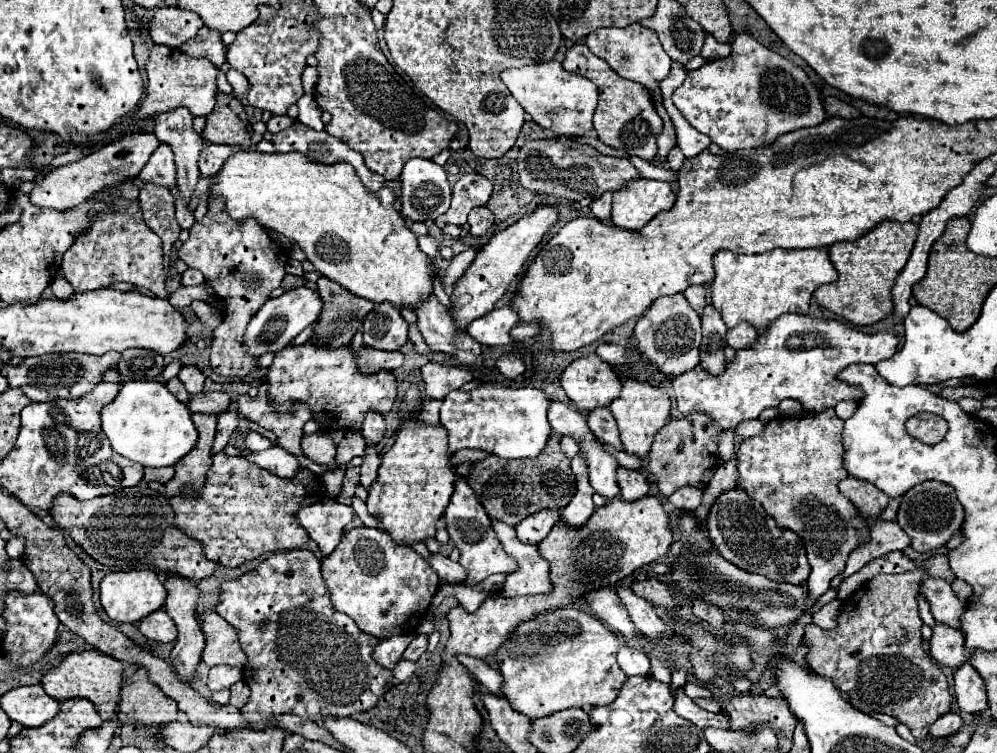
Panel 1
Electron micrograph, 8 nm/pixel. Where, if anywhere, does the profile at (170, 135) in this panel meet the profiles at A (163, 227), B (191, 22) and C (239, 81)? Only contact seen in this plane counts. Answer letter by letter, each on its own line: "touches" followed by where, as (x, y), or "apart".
A: touches (174, 214)
B: apart
C: apart

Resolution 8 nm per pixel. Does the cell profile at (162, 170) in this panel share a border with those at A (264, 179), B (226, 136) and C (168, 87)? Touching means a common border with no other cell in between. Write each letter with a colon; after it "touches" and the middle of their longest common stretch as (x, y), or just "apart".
A: apart
B: apart
C: apart

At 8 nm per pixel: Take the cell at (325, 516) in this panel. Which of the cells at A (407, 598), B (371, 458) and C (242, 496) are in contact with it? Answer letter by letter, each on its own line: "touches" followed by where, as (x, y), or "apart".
A: touches (338, 543)
B: apart
C: touches (298, 521)

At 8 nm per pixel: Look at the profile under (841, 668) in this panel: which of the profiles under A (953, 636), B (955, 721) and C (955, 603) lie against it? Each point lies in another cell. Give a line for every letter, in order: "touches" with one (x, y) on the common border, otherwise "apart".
A: touches (934, 660)
B: touches (934, 721)
C: touches (920, 585)

